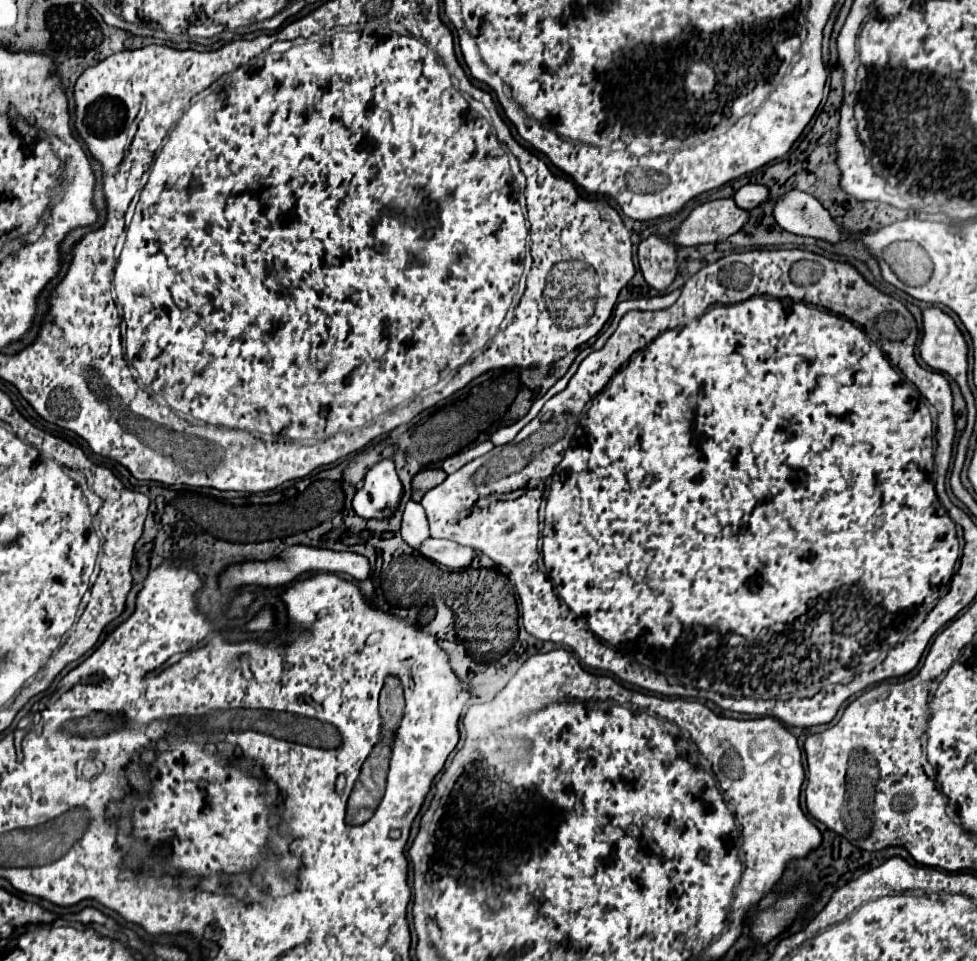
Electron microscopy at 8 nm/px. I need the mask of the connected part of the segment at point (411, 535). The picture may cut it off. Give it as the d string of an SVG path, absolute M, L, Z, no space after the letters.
M416 501L406 503L404 519L402 519L402 537L412 547L420 547L430 537L430 527L426 523L426 513L422 511L422 505L416 503Z

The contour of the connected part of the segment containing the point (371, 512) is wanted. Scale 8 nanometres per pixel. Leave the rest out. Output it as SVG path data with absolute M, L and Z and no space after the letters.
M384 459L364 477L364 487L354 495L354 511L362 519L388 519L400 505L404 487L396 475L394 463Z

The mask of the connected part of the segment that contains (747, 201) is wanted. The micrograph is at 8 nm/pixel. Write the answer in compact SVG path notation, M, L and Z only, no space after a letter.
M744 185L734 195L734 201L742 209L754 209L754 207L758 207L760 203L764 203L768 199L770 199L770 189L764 187L764 185Z

